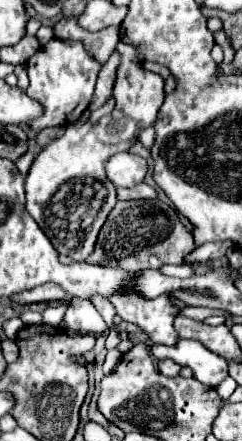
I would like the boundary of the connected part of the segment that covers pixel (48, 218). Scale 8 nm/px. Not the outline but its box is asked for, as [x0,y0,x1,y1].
[24,42,164,260]

